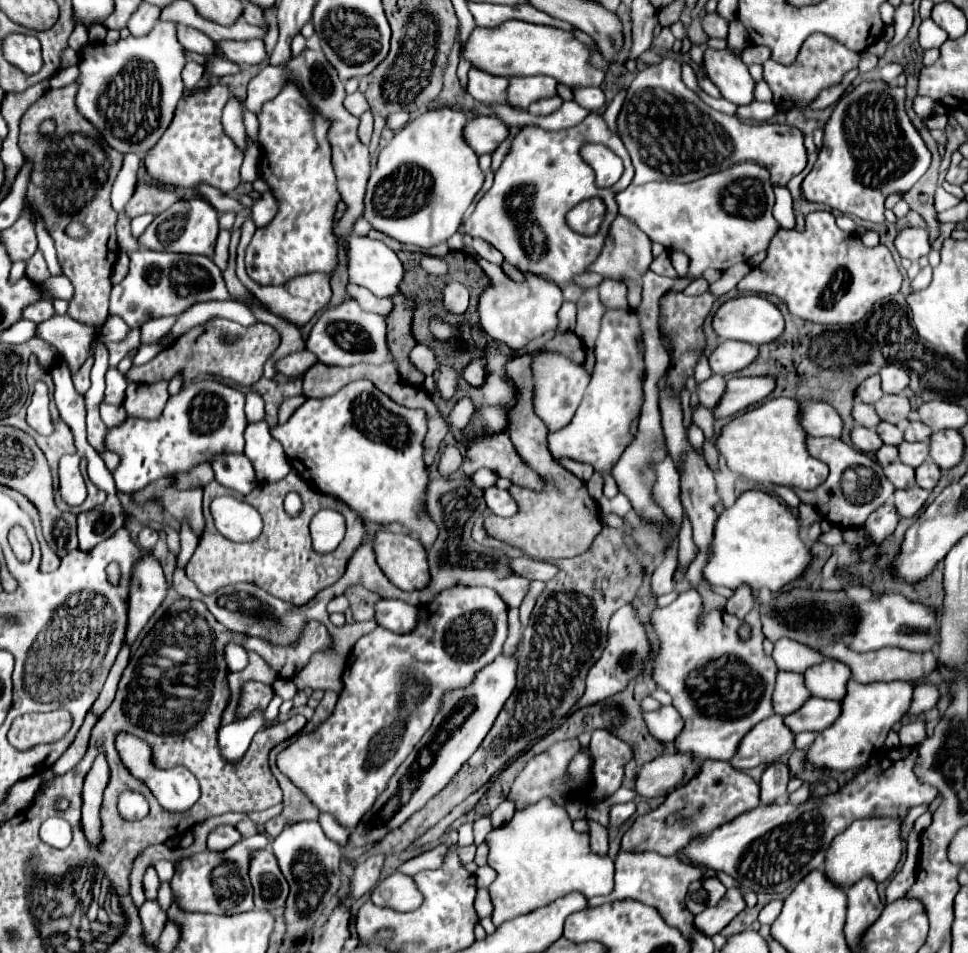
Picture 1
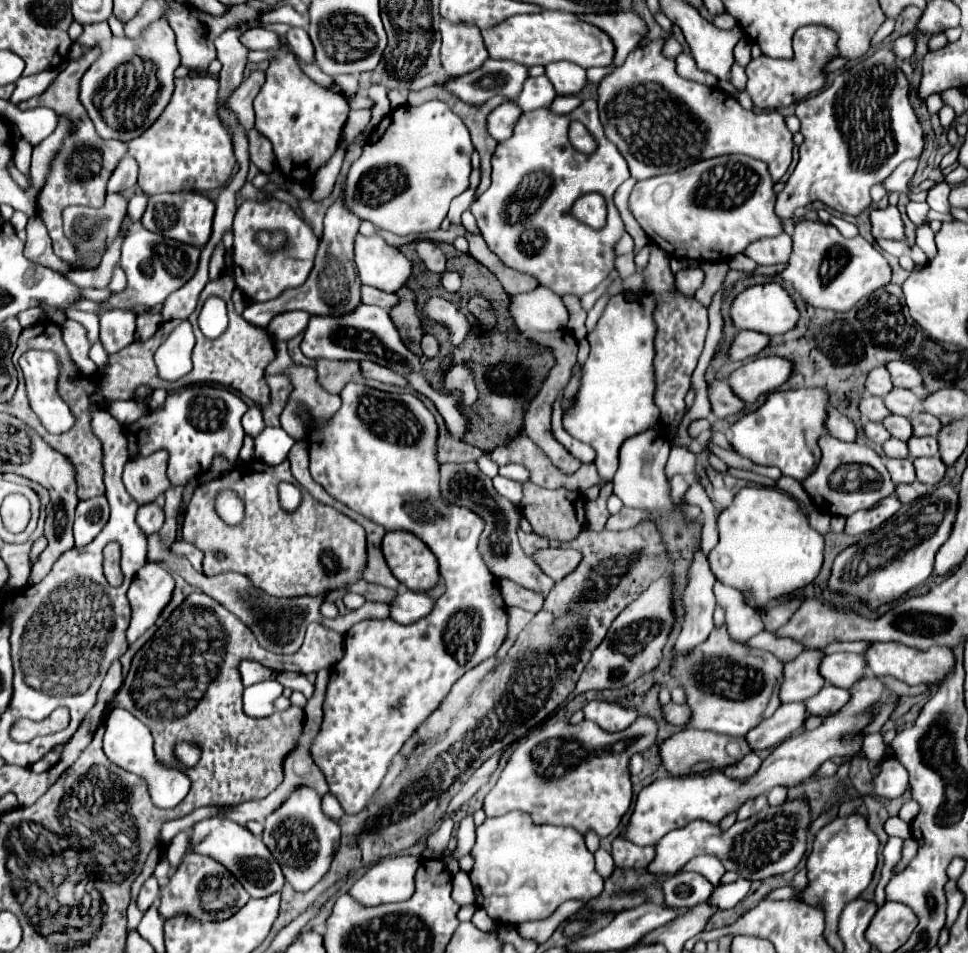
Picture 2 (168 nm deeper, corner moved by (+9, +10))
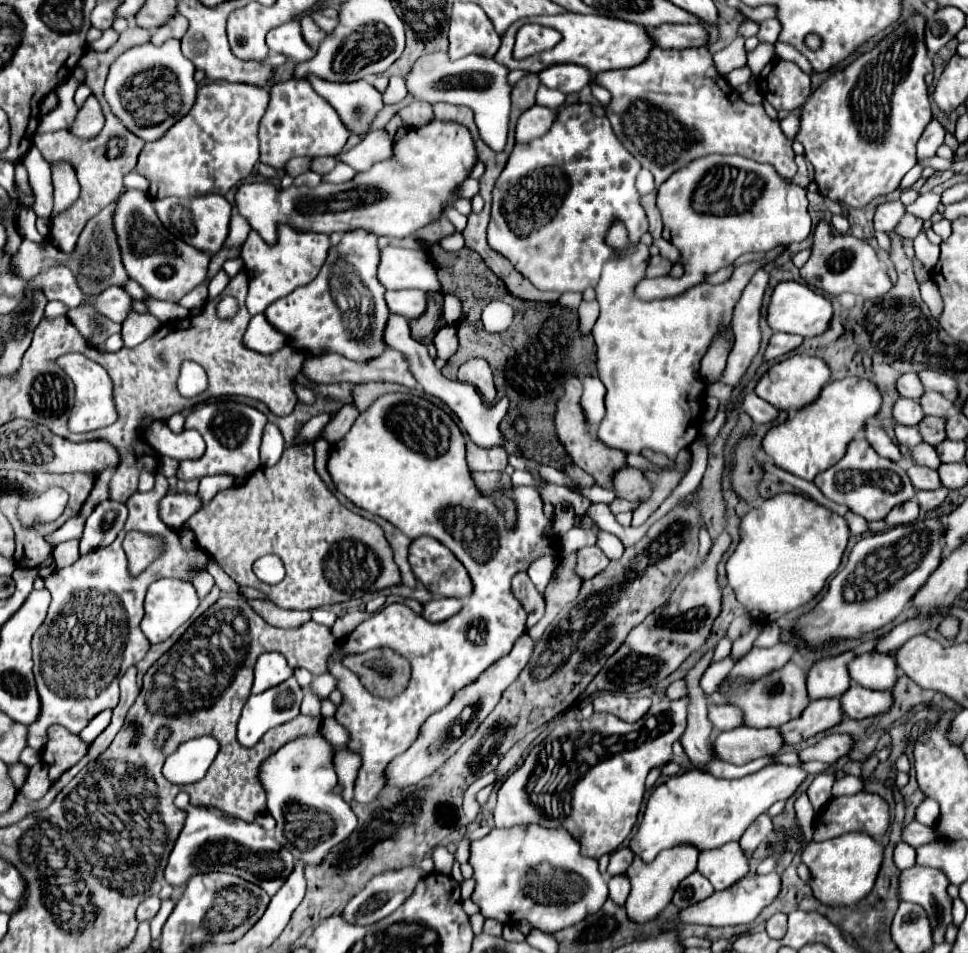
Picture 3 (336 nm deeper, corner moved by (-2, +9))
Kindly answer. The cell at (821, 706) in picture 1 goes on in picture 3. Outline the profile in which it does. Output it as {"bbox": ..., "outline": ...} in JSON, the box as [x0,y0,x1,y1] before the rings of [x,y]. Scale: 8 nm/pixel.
{"bbox":[841,684,893,718],"outline":[[[853,684],[845,694],[841,694],[841,710],[847,718],[867,718],[889,710],[893,698],[889,692],[875,692]]]}

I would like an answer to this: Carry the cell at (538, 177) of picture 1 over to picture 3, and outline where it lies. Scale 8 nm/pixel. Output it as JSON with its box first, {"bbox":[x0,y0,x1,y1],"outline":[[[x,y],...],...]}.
{"bbox":[489,104,647,292],"outline":[[[569,104],[569,106],[563,106],[559,112],[557,112],[557,118],[553,122],[553,126],[549,128],[547,134],[527,142],[527,144],[515,144],[509,160],[507,160],[507,166],[505,170],[501,172],[497,184],[495,184],[495,190],[493,190],[493,210],[491,210],[491,224],[489,224],[489,246],[493,250],[497,250],[499,254],[503,254],[525,278],[529,278],[533,282],[533,286],[537,286],[539,290],[555,290],[555,292],[583,292],[585,288],[589,286],[597,286],[599,282],[599,276],[601,276],[601,268],[605,262],[609,262],[611,258],[617,256],[617,250],[611,248],[609,244],[605,244],[605,232],[607,228],[611,226],[611,222],[615,218],[623,220],[623,224],[627,226],[627,232],[629,232],[629,240],[631,244],[635,246],[639,242],[639,238],[647,232],[647,216],[645,216],[645,210],[641,208],[639,204],[639,194],[635,190],[635,178],[641,170],[641,164],[623,148],[623,144],[617,140],[617,136],[613,134],[613,128],[609,124],[609,118],[607,116],[595,116],[589,108],[589,104]]]}

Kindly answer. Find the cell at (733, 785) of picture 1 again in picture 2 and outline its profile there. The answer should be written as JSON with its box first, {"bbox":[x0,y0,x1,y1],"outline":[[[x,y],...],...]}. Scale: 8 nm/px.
{"bbox":[610,837,654,869],"outline":[[[616,837],[610,855],[614,859],[614,865],[620,869],[642,869],[648,867],[654,859],[654,847],[638,847],[622,837]]]}

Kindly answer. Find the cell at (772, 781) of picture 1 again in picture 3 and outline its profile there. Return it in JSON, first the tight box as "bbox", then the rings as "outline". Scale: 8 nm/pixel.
{"bbox":[741,814,773,852],"outline":[[[761,814],[747,830],[745,834],[741,836],[741,846],[747,850],[747,852],[753,852],[769,834],[773,832],[773,824],[771,824],[771,816],[769,814]]]}

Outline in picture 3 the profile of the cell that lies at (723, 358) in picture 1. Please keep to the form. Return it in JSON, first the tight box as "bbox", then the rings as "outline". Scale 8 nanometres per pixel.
{"bbox":[765,334,803,360],"outline":[[[773,334],[769,338],[769,344],[767,344],[767,350],[765,350],[765,360],[773,360],[773,358],[779,358],[791,350],[795,350],[799,344],[803,342],[801,336],[793,336],[793,334]]]}

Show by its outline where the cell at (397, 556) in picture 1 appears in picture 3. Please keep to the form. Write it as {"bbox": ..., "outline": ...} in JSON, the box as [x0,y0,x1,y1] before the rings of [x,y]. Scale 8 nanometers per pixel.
{"bbox":[409,536,471,598],"outline":[[[419,536],[411,540],[409,564],[415,578],[433,596],[463,598],[471,590],[467,570],[439,540],[431,536]]]}

